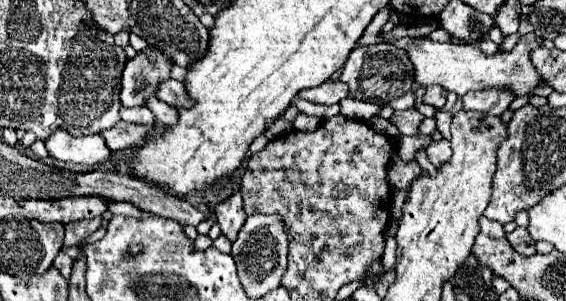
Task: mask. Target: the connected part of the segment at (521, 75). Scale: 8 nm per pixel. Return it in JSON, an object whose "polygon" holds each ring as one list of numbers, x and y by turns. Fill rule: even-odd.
{"polygon":[[534,32,520,37,518,45,510,53,494,53,486,55,478,45,472,43,434,43,430,39,420,39,410,45,406,51,416,69,416,85,442,85,446,91,454,91,456,95,466,95,466,91,482,91,482,89,508,89,516,97,532,95,532,91,544,85,540,73,530,61,530,51,540,46]]}

